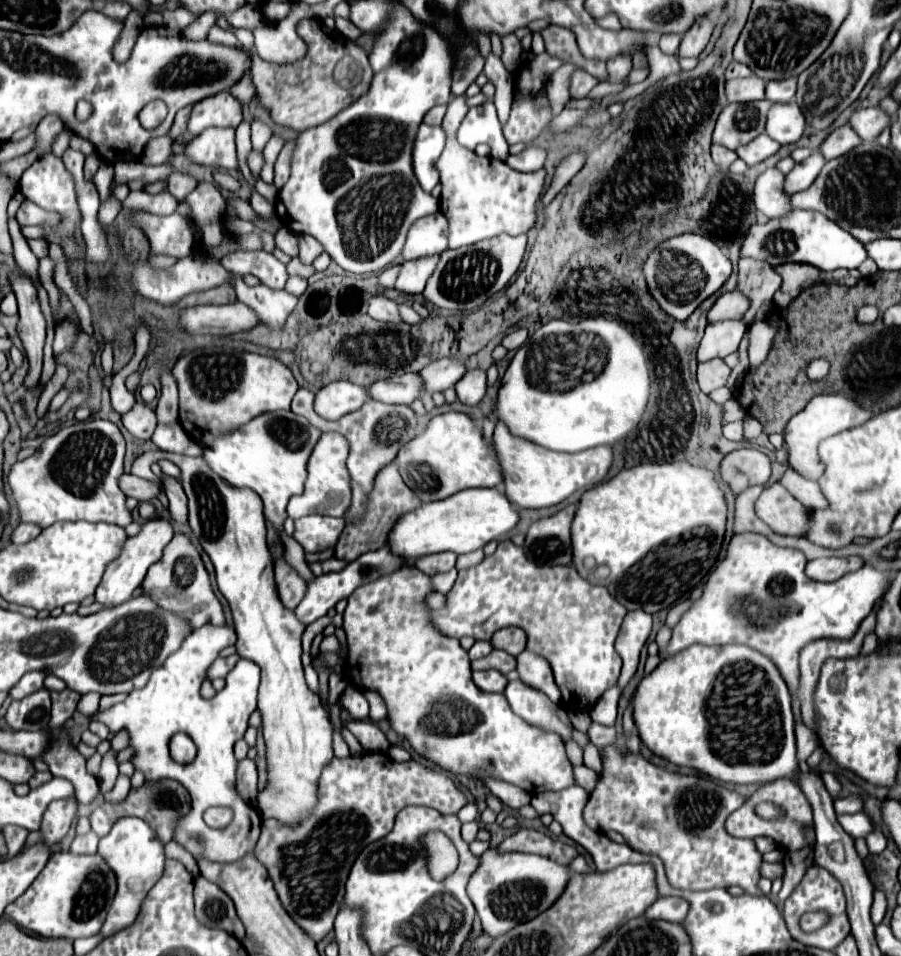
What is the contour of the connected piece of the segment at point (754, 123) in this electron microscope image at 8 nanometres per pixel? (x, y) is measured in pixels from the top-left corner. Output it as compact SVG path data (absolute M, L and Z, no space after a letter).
M766 98L746 104L728 104L716 122L712 140L730 150L748 144L764 132L766 114L772 104L774 102Z

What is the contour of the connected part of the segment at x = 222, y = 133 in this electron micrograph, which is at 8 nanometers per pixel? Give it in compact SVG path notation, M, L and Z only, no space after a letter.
M206 128L190 140L186 154L192 162L212 168L238 169L234 128Z

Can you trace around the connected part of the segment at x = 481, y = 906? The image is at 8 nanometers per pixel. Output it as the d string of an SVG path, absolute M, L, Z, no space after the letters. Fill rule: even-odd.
M488 848L480 856L480 864L470 876L468 896L482 920L482 930L492 936L502 936L514 926L548 910L566 888L568 878L568 868L546 856L524 852L498 854L494 848Z

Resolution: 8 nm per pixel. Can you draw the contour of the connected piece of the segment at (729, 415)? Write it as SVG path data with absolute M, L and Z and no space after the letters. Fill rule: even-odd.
M728 400L722 404L724 408L724 416L722 416L722 424L734 422L734 420L742 420L746 416L746 412L740 408L740 404L736 400Z

